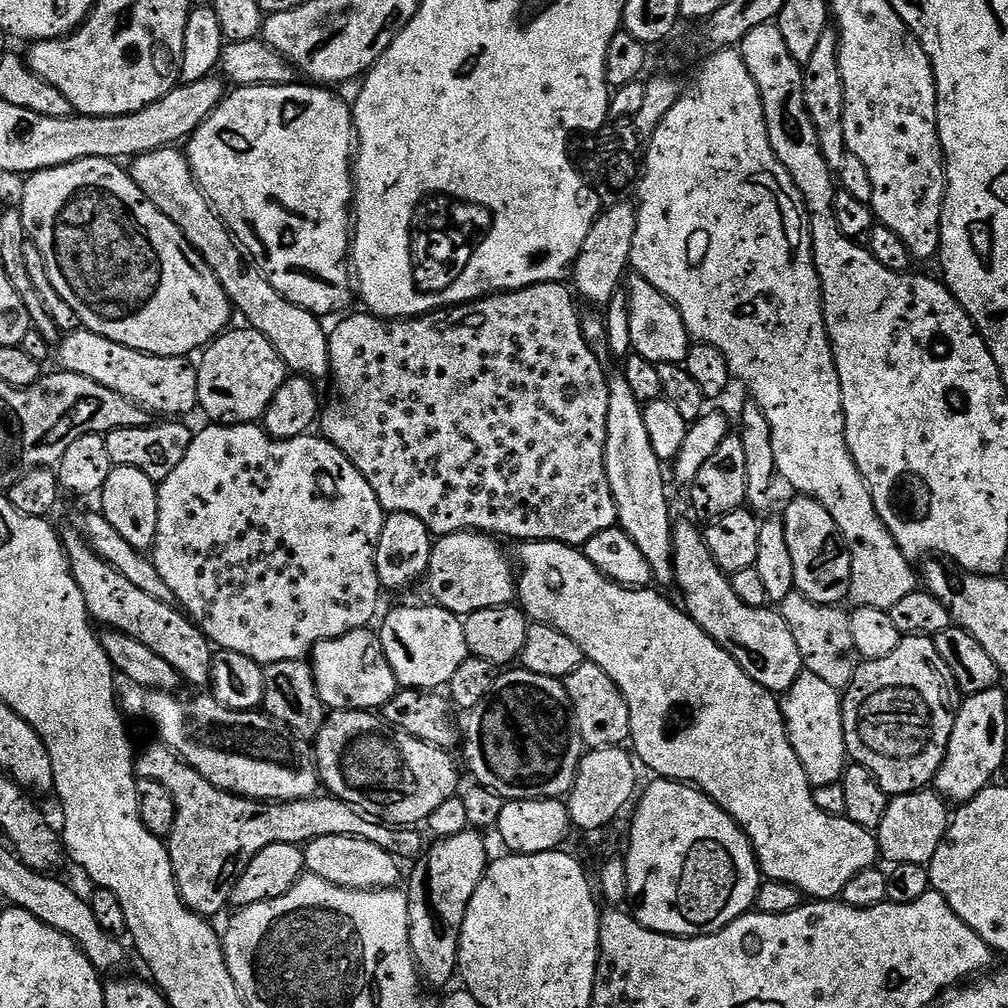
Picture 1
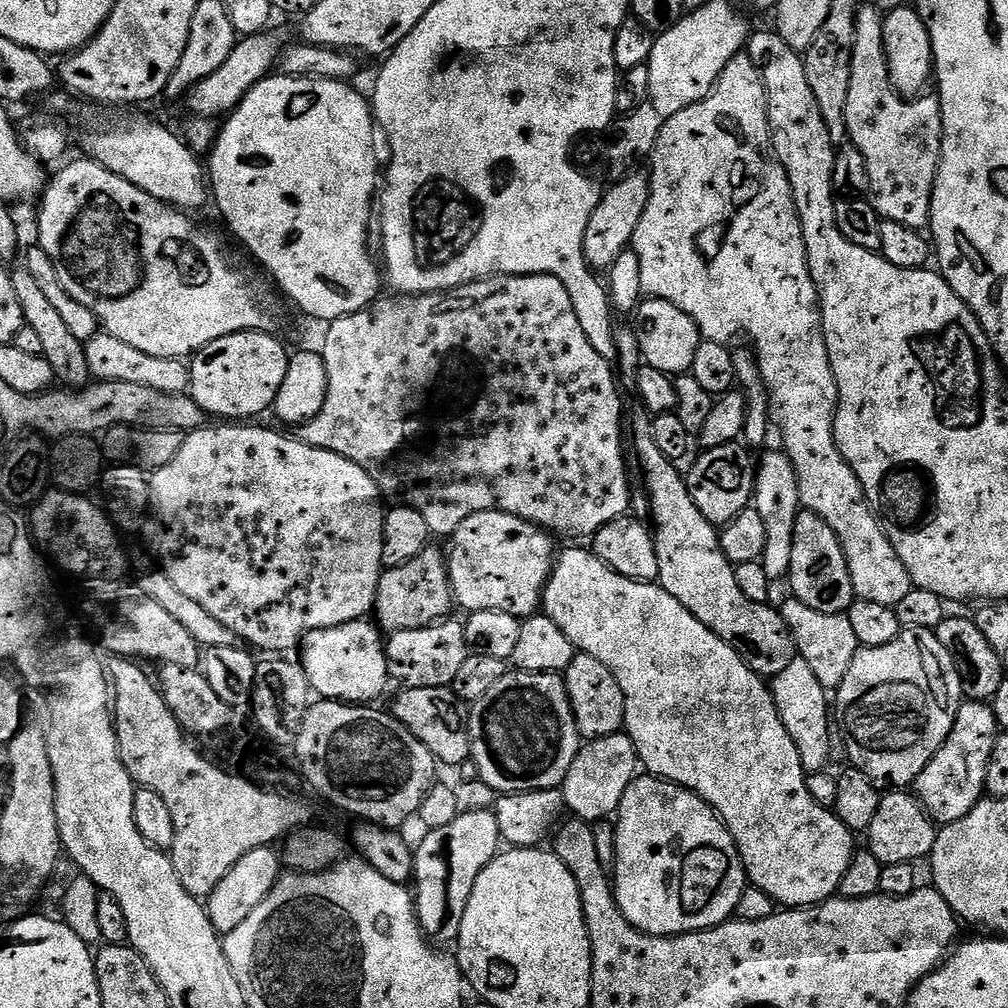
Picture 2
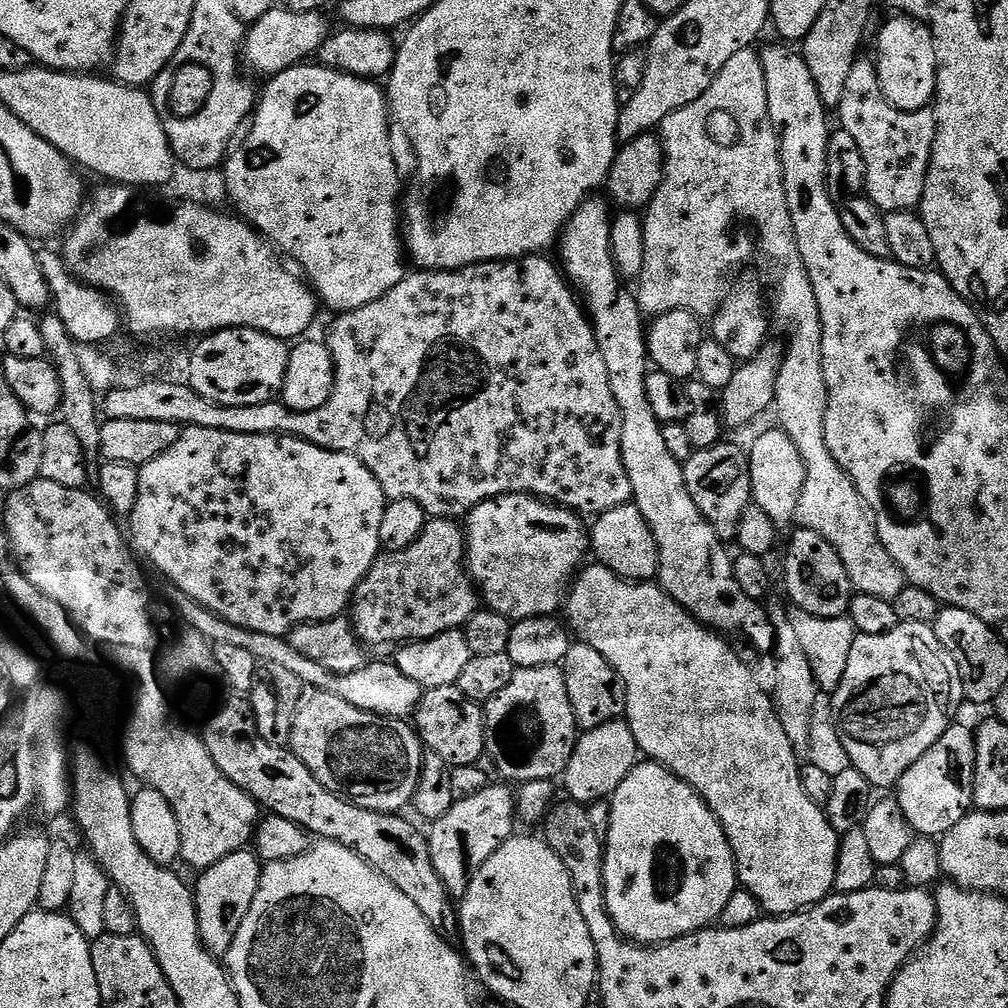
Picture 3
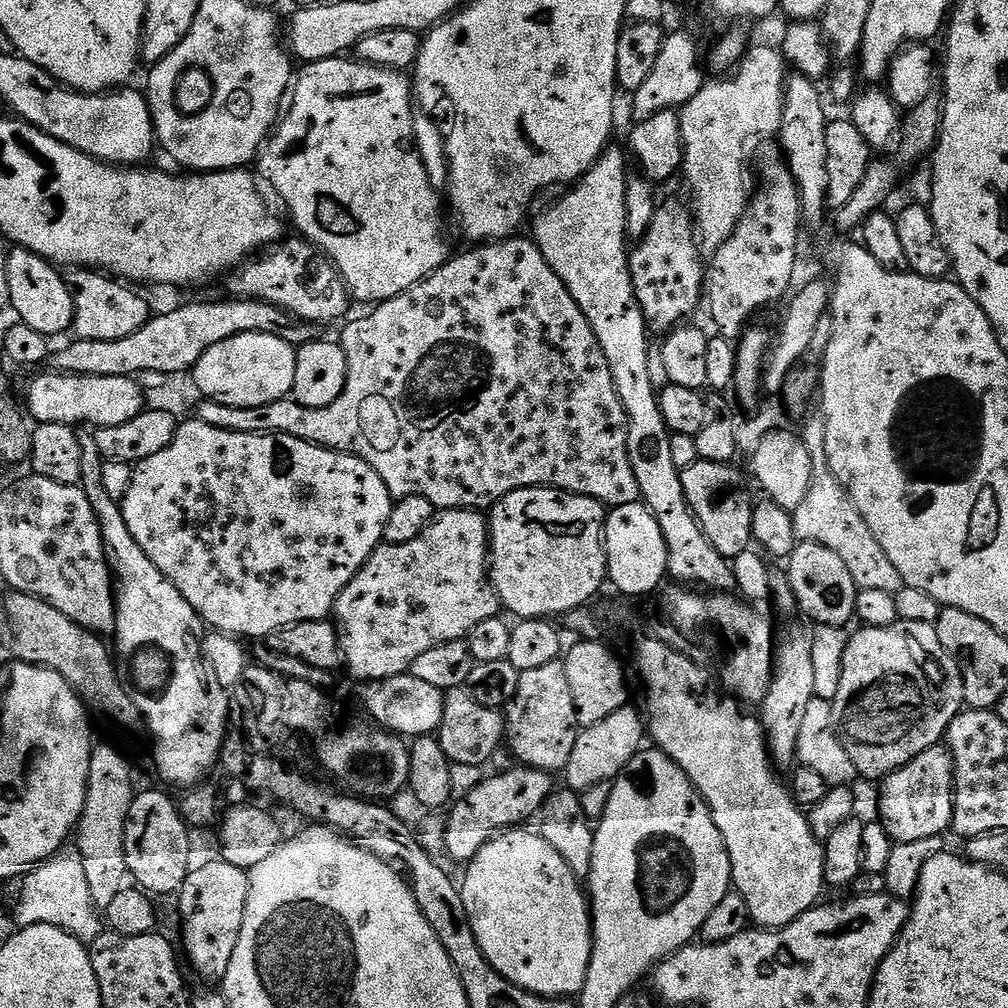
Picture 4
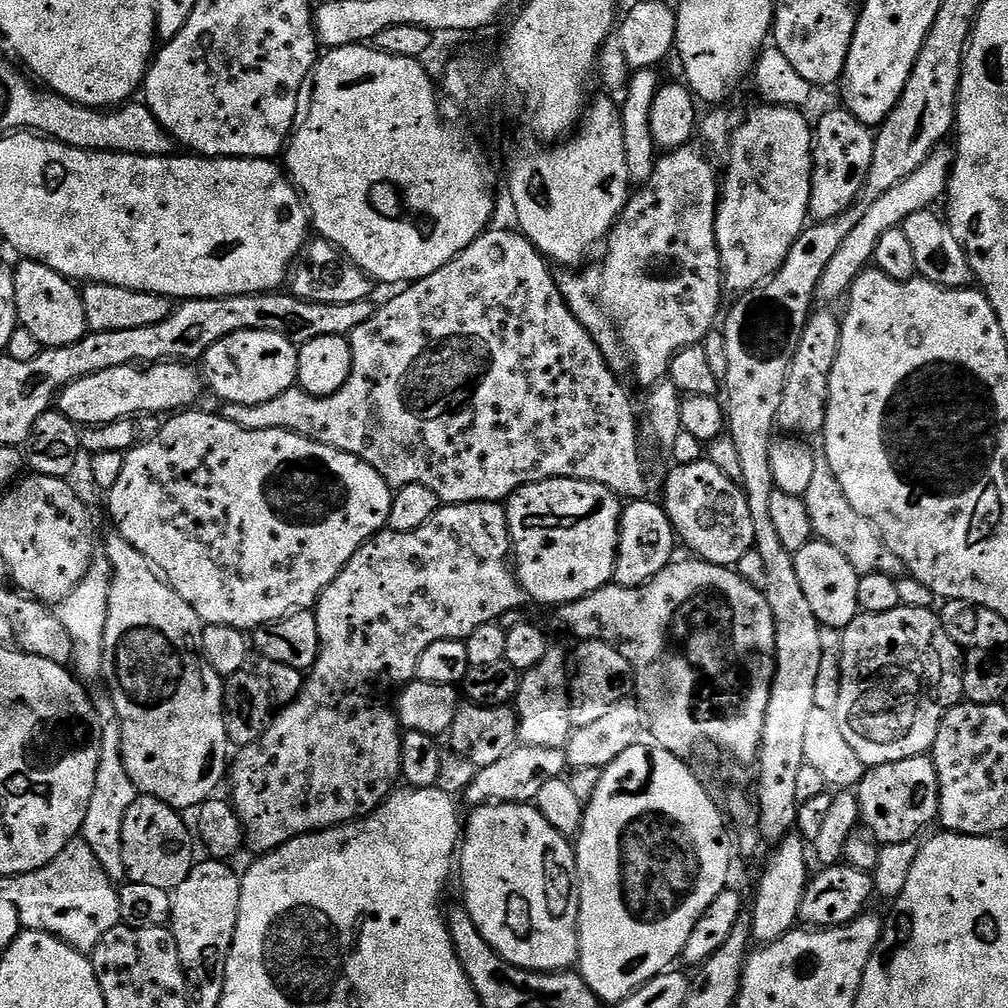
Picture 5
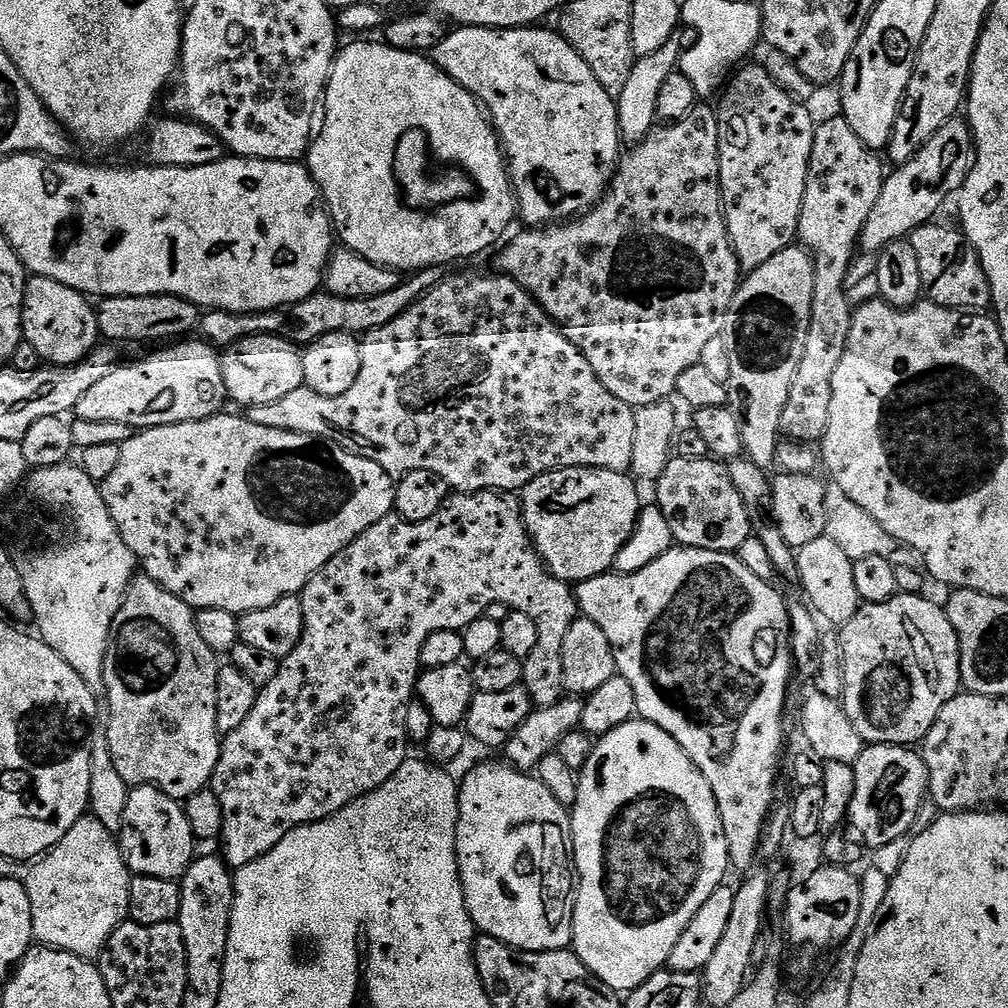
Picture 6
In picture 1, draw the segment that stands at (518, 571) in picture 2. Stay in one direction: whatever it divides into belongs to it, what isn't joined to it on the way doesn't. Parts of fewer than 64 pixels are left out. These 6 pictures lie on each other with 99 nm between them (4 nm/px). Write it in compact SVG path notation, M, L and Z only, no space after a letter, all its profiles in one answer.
M477 530L451 532L449 536L439 537L432 545L426 573L431 599L461 618L478 610L511 605L518 592L518 576L513 561L512 564L508 561L499 543L503 544L495 535Z

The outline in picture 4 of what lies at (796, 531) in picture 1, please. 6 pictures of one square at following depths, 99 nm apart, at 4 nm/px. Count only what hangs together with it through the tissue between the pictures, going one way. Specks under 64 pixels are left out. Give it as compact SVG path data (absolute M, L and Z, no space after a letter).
M800 542L797 543L787 564L786 575L796 595L799 611L816 620L812 622L817 625L844 626L847 625L848 619L851 621L855 617L858 589L846 562L842 562L842 558L834 554L834 550L821 544Z

